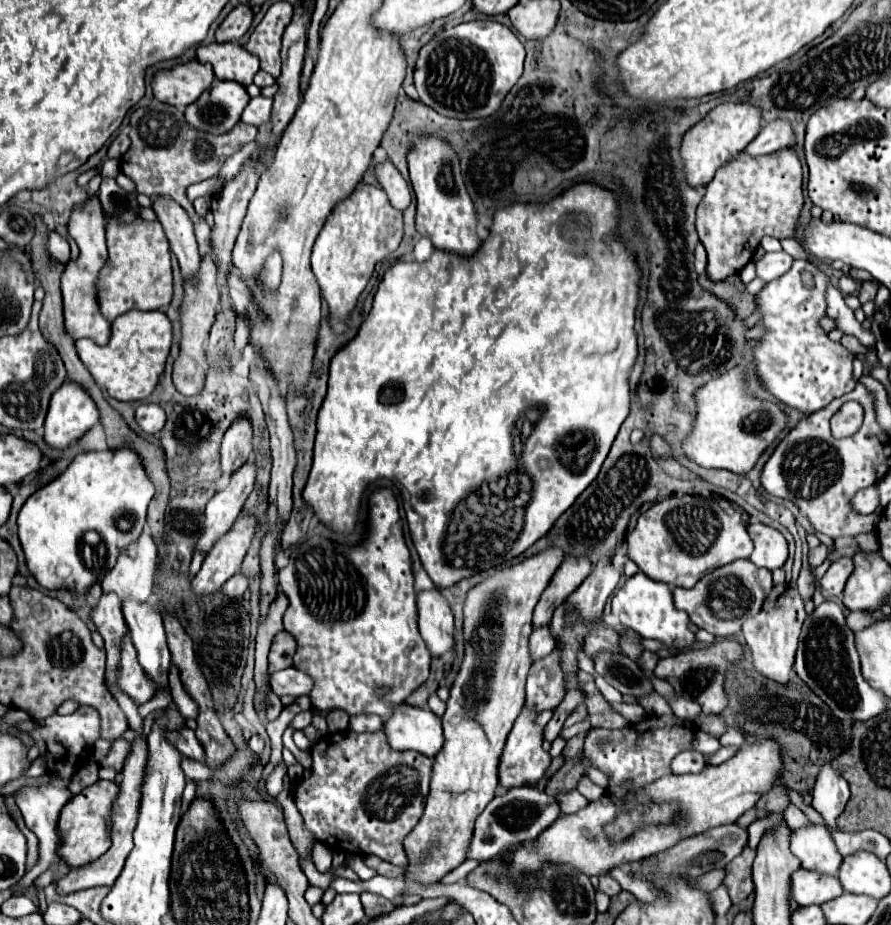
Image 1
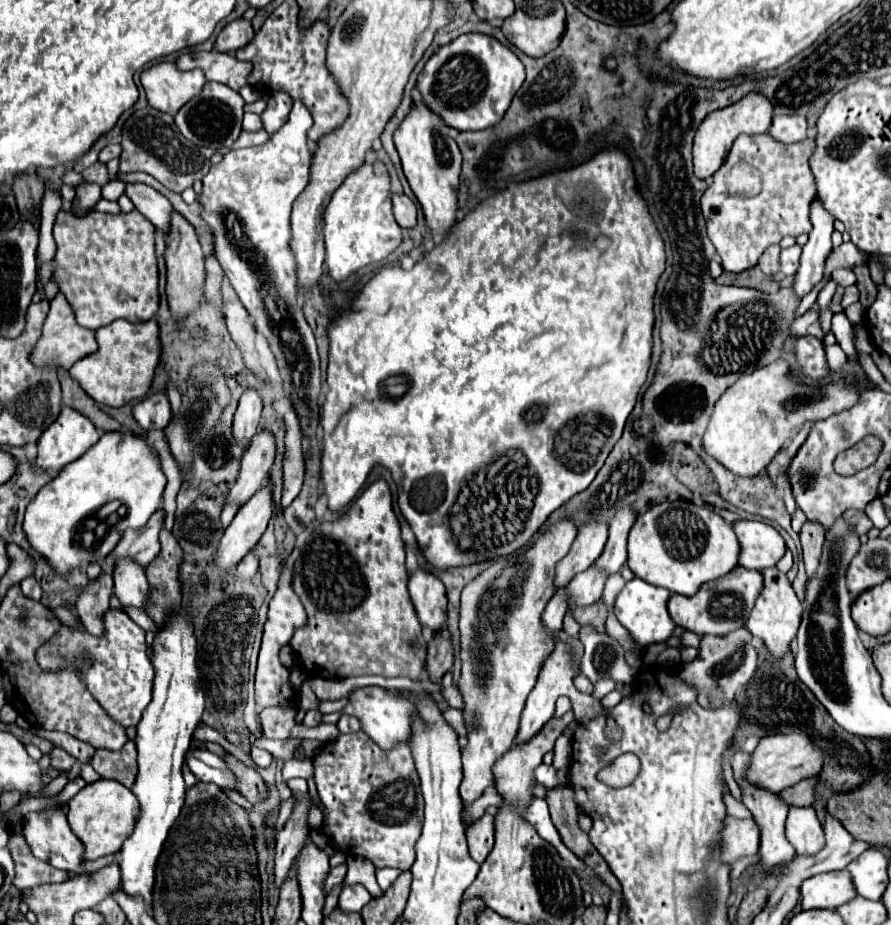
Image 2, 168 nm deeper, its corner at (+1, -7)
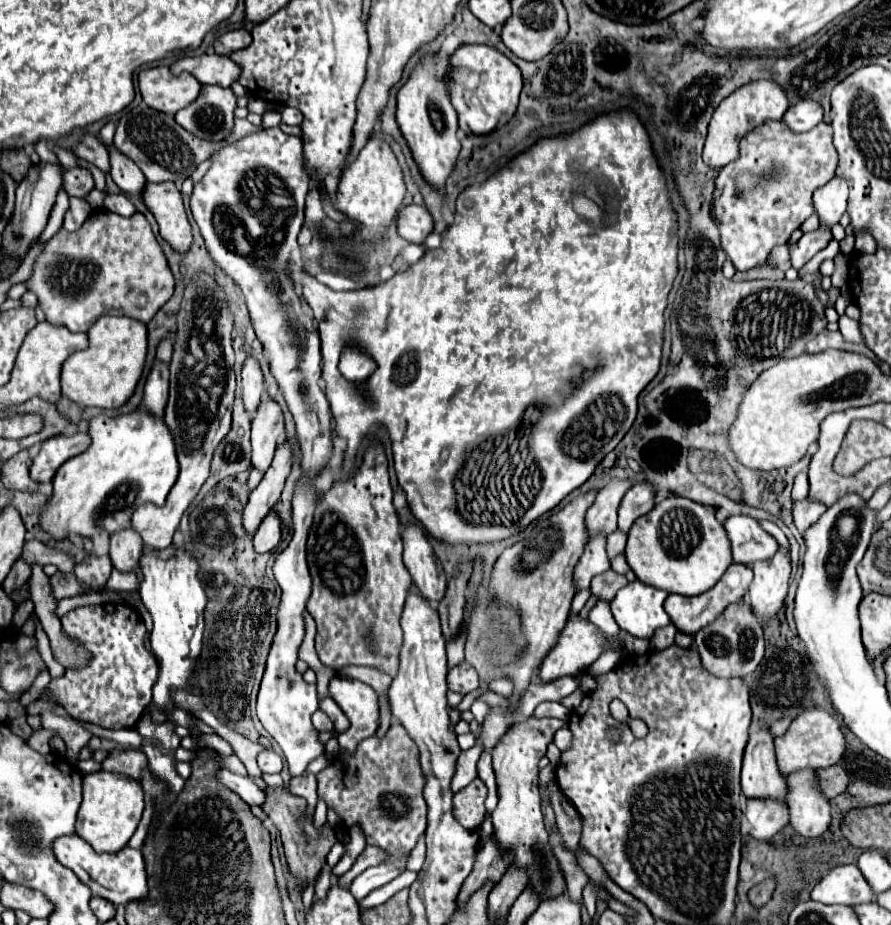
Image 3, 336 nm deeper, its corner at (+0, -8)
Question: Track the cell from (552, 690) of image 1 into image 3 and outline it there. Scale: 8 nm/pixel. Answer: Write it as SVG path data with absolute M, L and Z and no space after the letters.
M618 529L614 533L608 535L608 543L606 543L606 551L608 551L608 559L612 561L614 557L622 555L624 553L624 547L626 547L626 535L618 533Z

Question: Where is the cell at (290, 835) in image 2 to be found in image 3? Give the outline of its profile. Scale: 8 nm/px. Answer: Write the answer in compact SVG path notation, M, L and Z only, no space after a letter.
M304 773L300 777L294 777L290 781L290 787L288 791L292 795L298 795L298 797L304 797L306 799L306 811L304 811L304 819L306 821L312 821L312 815L314 815L314 807L316 807L316 777L312 773Z

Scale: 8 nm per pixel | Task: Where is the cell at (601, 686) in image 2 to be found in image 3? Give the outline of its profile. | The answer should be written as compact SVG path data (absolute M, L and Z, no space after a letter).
M636 579L620 589L612 599L612 615L622 631L630 633L632 637L652 639L656 629L672 623L664 611L666 597L666 591Z

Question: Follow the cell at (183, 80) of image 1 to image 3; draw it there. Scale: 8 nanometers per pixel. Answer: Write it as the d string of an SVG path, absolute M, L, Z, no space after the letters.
M166 65L142 69L138 85L144 103L162 113L178 113L198 97L202 87L190 73L176 77Z

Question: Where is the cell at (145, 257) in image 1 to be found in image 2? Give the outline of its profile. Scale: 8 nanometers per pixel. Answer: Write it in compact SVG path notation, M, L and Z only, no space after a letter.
M65 210L57 214L53 226L57 254L53 258L55 270L51 278L59 286L59 292L65 296L65 300L71 304L77 324L83 324L83 328L89 330L97 330L101 326L111 324L117 318L125 318L131 322L147 322L155 316L159 308L159 274L153 234L153 224L137 210L129 214L89 212L85 218L75 218Z

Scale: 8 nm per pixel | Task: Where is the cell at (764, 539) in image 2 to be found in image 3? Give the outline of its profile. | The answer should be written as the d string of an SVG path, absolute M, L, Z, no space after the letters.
M728 517L724 529L732 543L734 563L752 565L756 561L766 561L780 549L778 541L770 533L766 533L762 525L752 517Z

